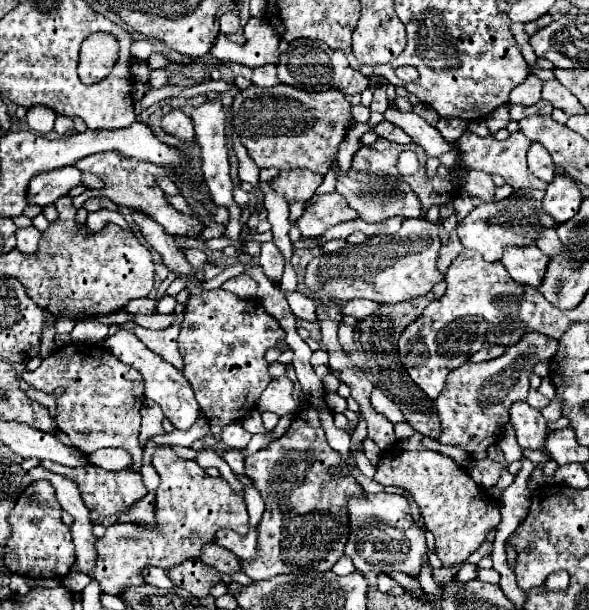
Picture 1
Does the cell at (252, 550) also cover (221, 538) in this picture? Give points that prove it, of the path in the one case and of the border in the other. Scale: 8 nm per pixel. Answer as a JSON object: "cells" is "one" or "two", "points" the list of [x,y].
{"cells":"one","points":[[237,545]]}

